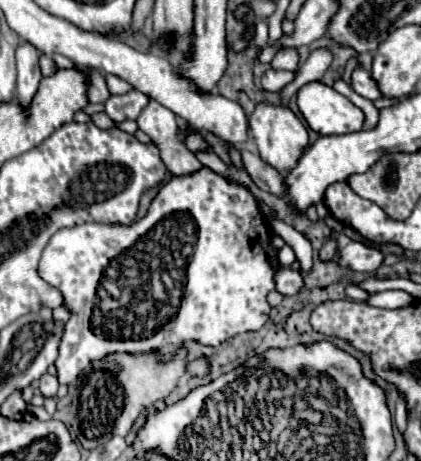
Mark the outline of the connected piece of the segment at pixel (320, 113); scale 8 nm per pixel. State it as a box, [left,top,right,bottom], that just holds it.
[297,80,365,136]

